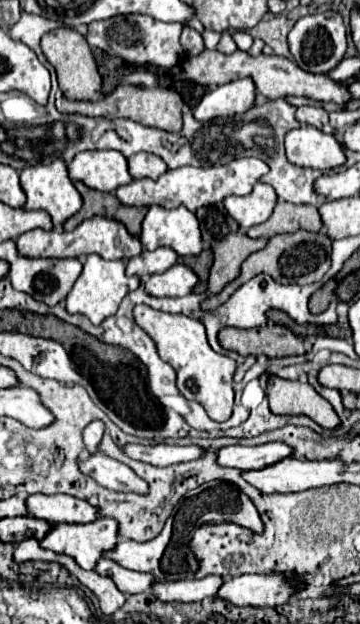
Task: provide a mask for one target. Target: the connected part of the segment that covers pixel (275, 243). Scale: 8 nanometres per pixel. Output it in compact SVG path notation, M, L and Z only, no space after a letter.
M299 229L297 233L287 233L287 235L277 235L277 237L271 237L269 243L249 255L243 265L241 265L241 275L237 279L233 279L231 283L227 283L227 287L217 293L217 295L209 295L205 301L201 301L201 309L215 309L217 305L225 303L243 283L247 283L251 277L255 275L271 275L275 283L281 283L281 285L289 285L289 283L297 283L297 285L309 285L309 283L315 283L315 281L321 281L321 277L327 273L329 269L329 253L331 253L331 241L329 237L325 237L325 233L309 233L309 231L303 231Z

